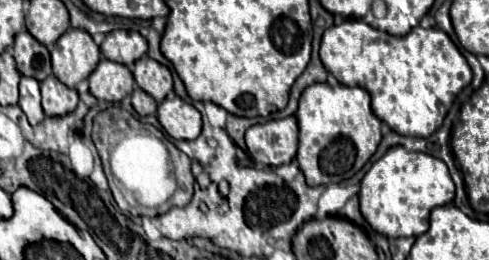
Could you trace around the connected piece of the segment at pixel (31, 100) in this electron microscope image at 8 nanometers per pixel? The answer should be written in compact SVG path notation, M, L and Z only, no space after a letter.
M23 77L19 83L19 91L21 91L21 99L19 99L19 107L23 109L23 113L27 115L31 125L37 125L45 119L45 113L41 109L41 93L39 93L39 81L37 79L29 79Z

